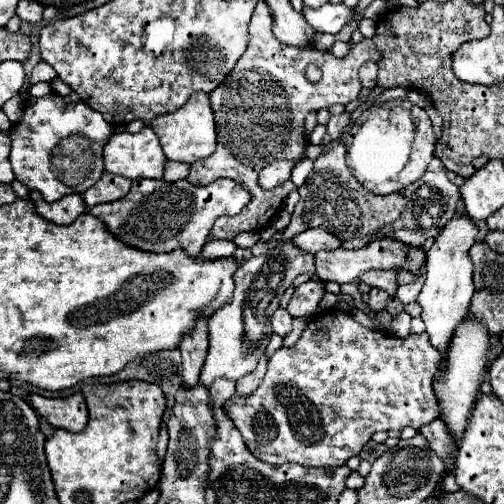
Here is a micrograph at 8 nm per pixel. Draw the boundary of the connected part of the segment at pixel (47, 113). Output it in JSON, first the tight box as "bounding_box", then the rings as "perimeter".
{"bounding_box":[11,94,111,202],"perimeter":[[[59,94],[43,98],[29,96],[23,106],[21,120],[11,128],[11,166],[15,178],[29,190],[41,192],[47,202],[55,202],[65,194],[83,194],[91,188],[103,170],[103,146],[111,136],[111,126],[103,116],[85,102],[67,104]]]}

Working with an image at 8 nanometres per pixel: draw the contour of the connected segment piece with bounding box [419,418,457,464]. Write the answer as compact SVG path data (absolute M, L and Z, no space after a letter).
M435 418L431 424L425 424L419 430L431 444L433 452L437 452L437 456L443 458L443 462L449 464L449 460L455 456L457 450L453 450L453 438L449 438L449 432L445 428L445 422L441 422L441 418Z

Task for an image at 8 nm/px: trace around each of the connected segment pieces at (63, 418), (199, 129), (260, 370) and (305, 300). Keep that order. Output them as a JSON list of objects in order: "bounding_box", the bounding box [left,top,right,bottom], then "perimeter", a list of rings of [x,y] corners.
[{"bounding_box":[31,392,89,432],"perimeter":[[[81,392],[67,398],[45,398],[31,394],[31,406],[53,428],[65,428],[69,432],[81,432],[89,420],[89,410]]]},{"bounding_box":[151,92,217,164],"perimeter":[[[205,92],[193,94],[187,100],[187,104],[181,106],[173,114],[153,118],[151,128],[159,136],[159,142],[161,142],[161,148],[165,152],[167,160],[193,164],[193,162],[203,160],[215,152],[215,138],[217,138],[215,120],[213,112],[211,112],[211,104],[209,104],[209,94],[205,94]]]},{"bounding_box":[237,356,269,396],"perimeter":[[[261,356],[259,362],[257,362],[257,368],[253,372],[249,372],[247,376],[243,376],[241,380],[237,380],[237,394],[239,396],[251,394],[261,384],[261,380],[265,376],[265,370],[267,370],[267,362],[269,362],[269,358],[267,356]]]},{"bounding_box":[287,280,325,318],"perimeter":[[[309,280],[295,290],[295,294],[287,306],[287,312],[293,312],[293,314],[305,312],[305,318],[309,318],[317,312],[317,306],[323,300],[323,294],[325,294],[325,284]]]}]

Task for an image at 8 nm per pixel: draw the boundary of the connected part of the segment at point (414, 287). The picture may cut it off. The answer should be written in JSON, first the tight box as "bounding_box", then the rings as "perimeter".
{"bounding_box":[397,273,425,304],"perimeter":[[[421,273],[415,282],[411,282],[411,284],[407,284],[407,286],[399,286],[397,288],[397,298],[403,302],[403,304],[409,304],[409,302],[415,302],[417,300],[417,294],[419,294],[419,290],[423,287],[425,280],[425,273]]]}

